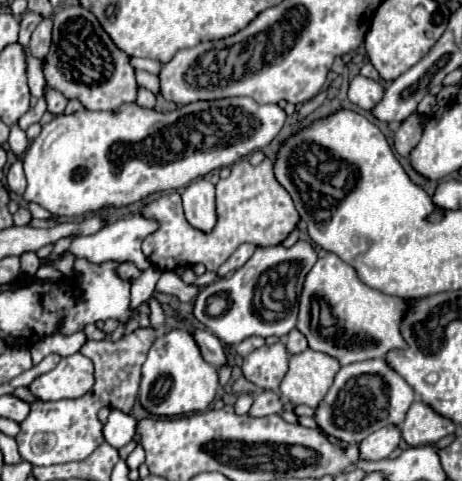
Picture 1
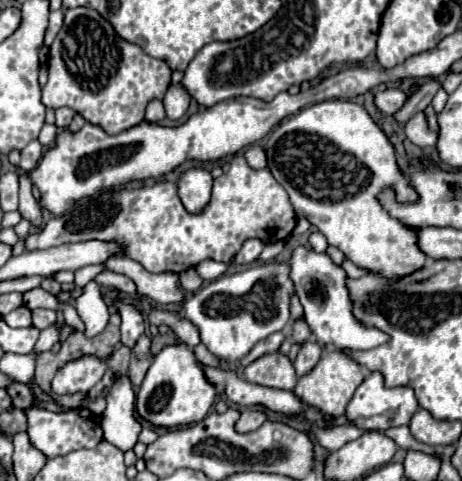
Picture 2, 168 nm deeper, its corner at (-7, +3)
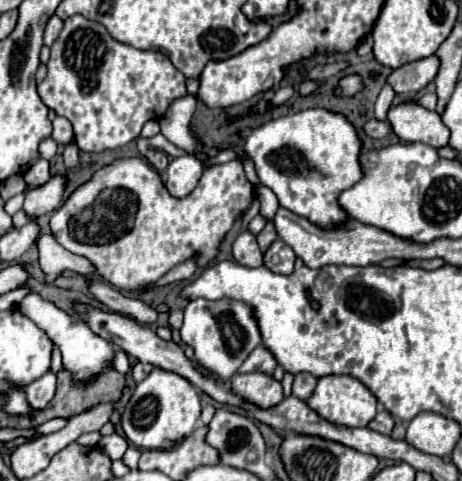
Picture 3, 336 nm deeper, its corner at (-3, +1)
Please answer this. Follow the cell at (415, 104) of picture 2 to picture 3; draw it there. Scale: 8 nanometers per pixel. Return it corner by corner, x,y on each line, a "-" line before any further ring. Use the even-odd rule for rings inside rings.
370,119
370,121
366,121
366,125
364,125
362,131
364,131
364,135
368,135
372,139
382,139
382,137
386,137
390,133
390,123
388,121

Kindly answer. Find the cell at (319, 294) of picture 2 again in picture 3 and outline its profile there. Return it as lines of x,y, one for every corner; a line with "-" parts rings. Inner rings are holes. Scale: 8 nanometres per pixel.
280,239
274,241
266,251
264,251
264,265
276,273
282,273
282,275
288,275
292,273
294,269
294,251
282,243

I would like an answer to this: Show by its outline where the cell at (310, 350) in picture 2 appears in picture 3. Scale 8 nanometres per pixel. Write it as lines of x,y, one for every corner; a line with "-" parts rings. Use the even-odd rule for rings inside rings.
300,373
294,377
294,387
292,387
292,395
296,395
300,401
308,401
310,395
314,393
316,387
316,377
308,375
308,373

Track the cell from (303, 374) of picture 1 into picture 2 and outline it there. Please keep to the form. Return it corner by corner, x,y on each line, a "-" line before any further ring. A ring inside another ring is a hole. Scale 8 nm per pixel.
328,349
322,353
320,361
304,377
298,377
294,393
300,397
300,401
304,401
304,405
312,405
322,413
344,415
346,403
352,399
354,389
362,383
362,379
364,379
364,371
360,365
356,365
356,361
352,361
346,353
338,349

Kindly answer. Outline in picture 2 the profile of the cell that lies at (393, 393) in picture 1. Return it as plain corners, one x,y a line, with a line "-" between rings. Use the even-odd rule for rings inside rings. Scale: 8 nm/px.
376,371
376,373
370,373
368,377
364,377
364,381
358,385
356,393
352,395
352,401
348,403
346,419
364,431
370,431
370,429
384,431
390,427
408,425
416,409
418,409
418,401
416,401
416,395
412,393
412,389
408,389
408,387
386,387
384,375
380,371

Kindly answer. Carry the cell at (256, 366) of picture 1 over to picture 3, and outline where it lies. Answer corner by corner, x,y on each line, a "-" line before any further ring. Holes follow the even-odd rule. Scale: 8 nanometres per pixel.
264,373
234,375
230,381
230,391
242,401
260,409
272,409
284,399
282,385
274,377

